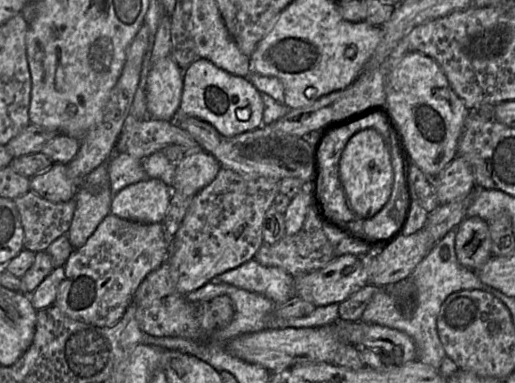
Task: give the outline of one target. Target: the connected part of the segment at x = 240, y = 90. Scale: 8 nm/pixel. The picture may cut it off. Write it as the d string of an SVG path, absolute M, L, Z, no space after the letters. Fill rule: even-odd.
M198 58L183 71L183 91L177 118L194 117L212 125L220 134L233 137L263 125L264 102L248 79L231 74Z

